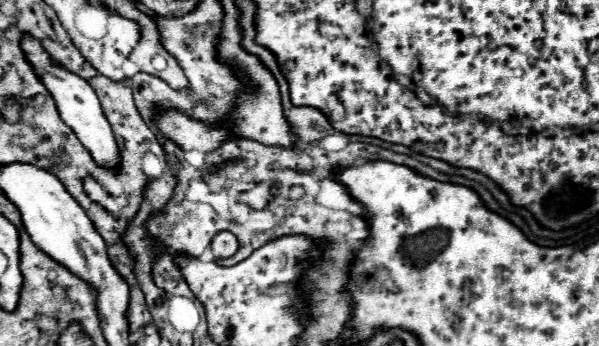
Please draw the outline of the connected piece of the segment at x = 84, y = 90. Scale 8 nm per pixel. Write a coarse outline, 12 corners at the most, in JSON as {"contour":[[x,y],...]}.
{"contour":[[36,39],[22,49],[62,121],[108,171],[120,151],[94,89],[52,63]]}

